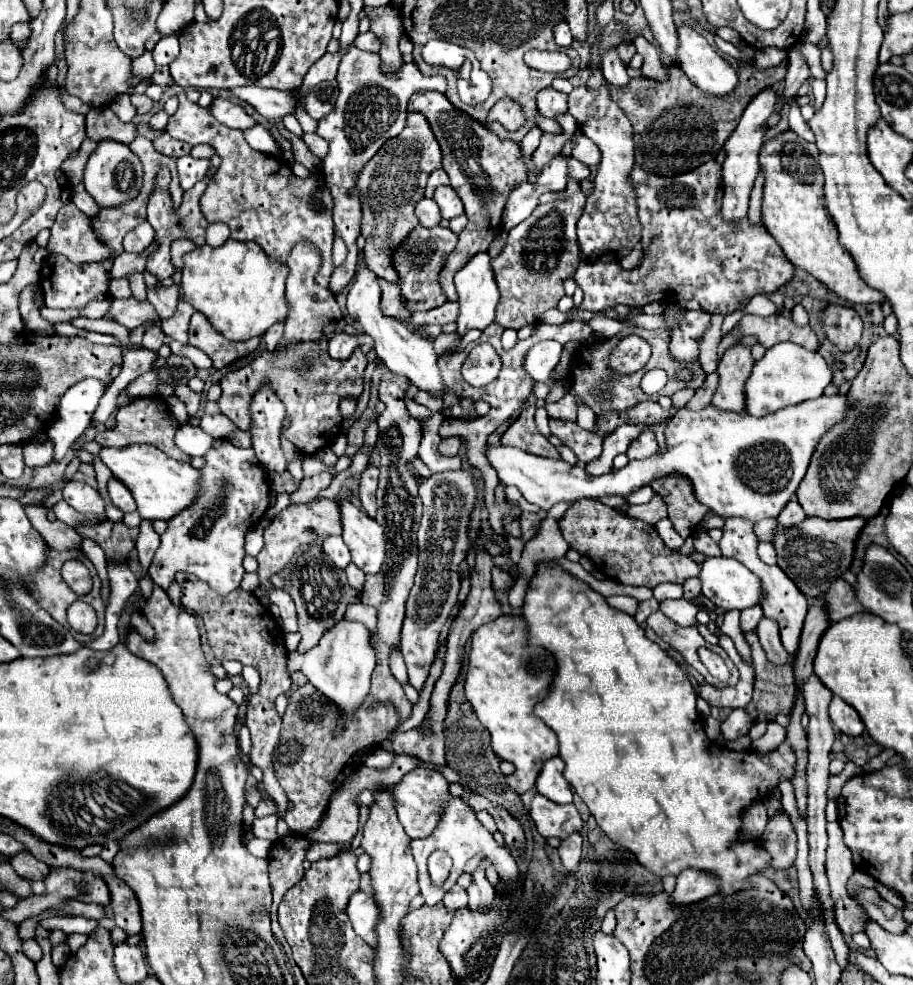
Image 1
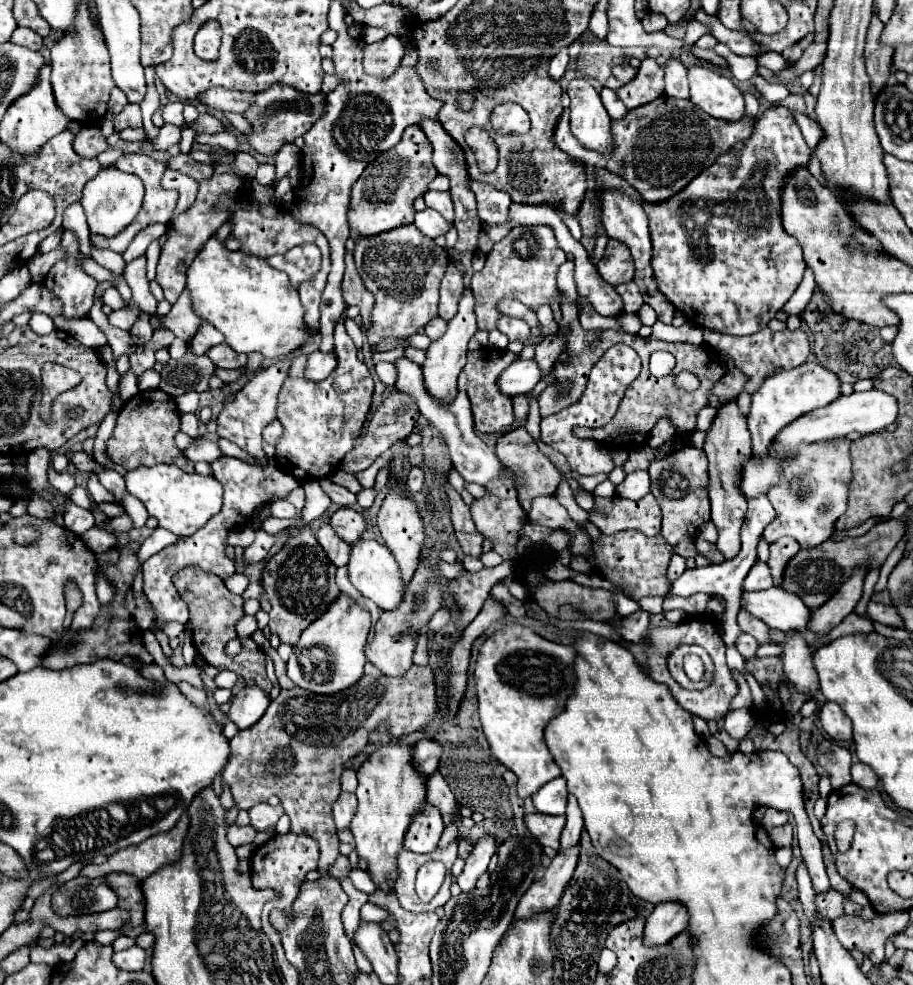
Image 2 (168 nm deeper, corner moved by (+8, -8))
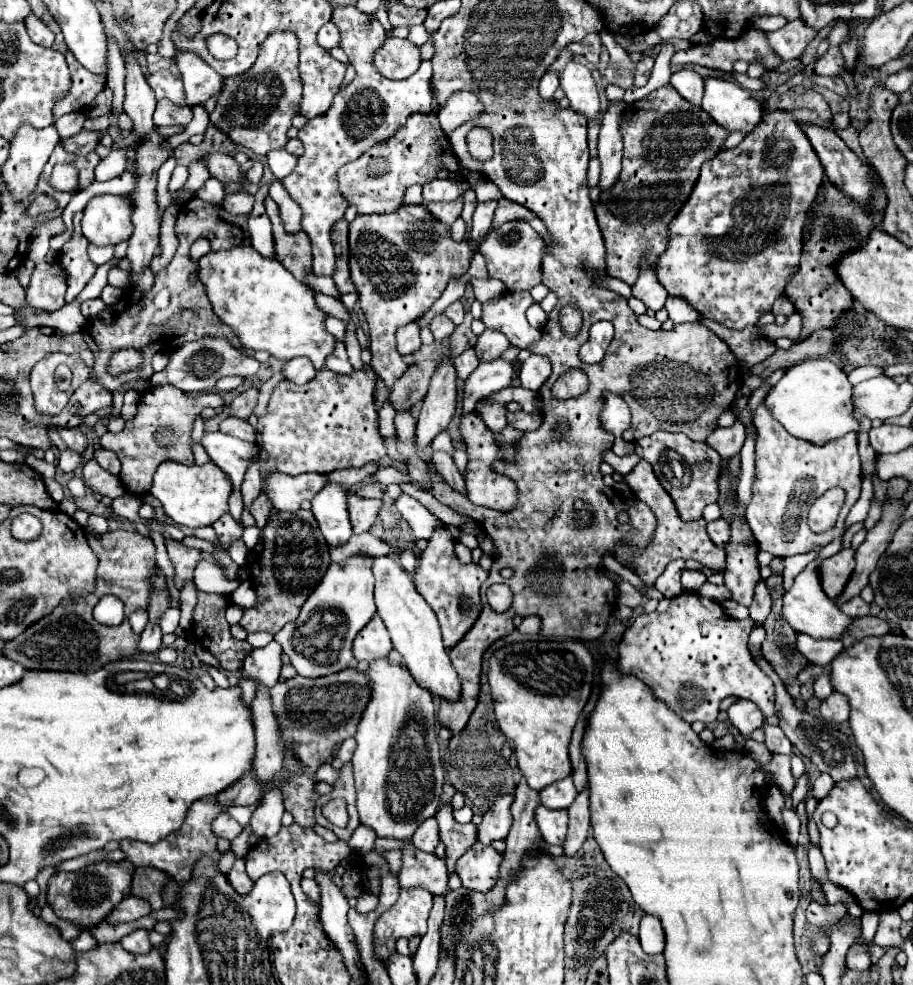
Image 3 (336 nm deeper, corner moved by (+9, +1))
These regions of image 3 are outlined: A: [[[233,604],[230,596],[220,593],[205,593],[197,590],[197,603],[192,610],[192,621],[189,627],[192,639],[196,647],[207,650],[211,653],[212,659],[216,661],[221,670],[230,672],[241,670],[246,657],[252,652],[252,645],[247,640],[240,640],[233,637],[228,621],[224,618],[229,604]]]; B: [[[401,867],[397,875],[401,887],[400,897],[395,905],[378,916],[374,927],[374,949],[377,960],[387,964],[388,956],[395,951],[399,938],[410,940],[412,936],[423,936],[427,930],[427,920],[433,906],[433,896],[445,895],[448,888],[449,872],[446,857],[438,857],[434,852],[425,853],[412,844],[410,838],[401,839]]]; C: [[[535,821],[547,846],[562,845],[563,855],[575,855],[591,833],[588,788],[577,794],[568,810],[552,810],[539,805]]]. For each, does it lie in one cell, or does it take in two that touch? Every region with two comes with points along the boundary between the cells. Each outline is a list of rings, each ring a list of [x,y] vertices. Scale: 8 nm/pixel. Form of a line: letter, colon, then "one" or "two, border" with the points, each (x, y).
A: one
B: two, border (401, 890), (419, 887), (425, 889), (432, 896)
C: two, border (567, 810), (566, 834), (562, 844)

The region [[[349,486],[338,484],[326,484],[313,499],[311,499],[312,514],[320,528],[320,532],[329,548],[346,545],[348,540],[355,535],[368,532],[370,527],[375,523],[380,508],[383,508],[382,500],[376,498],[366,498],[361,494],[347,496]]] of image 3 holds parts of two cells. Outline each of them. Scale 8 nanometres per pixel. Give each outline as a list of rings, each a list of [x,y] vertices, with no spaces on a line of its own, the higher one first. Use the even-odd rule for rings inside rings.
[[[326,484],[311,499],[312,514],[329,548],[346,545],[354,536],[347,509],[349,486]]]
[[[359,493],[347,496],[348,516],[355,536],[368,532],[375,523],[380,508],[383,508],[380,499],[368,499]]]

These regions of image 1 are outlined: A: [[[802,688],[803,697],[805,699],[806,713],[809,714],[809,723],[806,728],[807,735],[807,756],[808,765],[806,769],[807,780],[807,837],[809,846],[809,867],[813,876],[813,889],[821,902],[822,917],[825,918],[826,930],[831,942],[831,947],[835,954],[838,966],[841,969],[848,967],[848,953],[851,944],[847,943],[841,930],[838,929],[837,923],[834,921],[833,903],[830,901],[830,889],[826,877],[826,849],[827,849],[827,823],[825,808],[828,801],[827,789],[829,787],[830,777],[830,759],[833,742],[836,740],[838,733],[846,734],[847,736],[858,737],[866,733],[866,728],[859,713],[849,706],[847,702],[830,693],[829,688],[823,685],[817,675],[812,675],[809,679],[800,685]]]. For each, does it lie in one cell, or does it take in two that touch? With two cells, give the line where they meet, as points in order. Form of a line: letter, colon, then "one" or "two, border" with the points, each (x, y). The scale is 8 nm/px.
A: two, border (834, 695), (828, 704), (827, 713), (831, 724), (838, 732)

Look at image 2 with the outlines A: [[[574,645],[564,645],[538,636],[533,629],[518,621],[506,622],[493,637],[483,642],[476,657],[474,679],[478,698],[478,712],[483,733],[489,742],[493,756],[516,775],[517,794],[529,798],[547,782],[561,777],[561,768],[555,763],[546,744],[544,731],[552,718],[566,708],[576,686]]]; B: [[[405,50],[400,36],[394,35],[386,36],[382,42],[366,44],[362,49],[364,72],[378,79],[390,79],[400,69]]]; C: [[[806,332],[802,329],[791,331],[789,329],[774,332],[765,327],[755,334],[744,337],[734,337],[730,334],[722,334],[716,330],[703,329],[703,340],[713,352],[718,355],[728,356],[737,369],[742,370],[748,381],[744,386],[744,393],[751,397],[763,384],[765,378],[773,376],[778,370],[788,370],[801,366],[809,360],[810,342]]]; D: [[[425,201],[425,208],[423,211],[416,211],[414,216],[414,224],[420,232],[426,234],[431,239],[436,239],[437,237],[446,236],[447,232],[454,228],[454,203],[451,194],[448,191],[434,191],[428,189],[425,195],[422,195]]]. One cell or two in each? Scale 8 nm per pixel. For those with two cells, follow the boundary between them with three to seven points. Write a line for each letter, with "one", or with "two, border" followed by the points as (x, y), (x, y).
A: one
B: one
C: one
D: two, border (428, 208), (431, 207), (452, 222)

